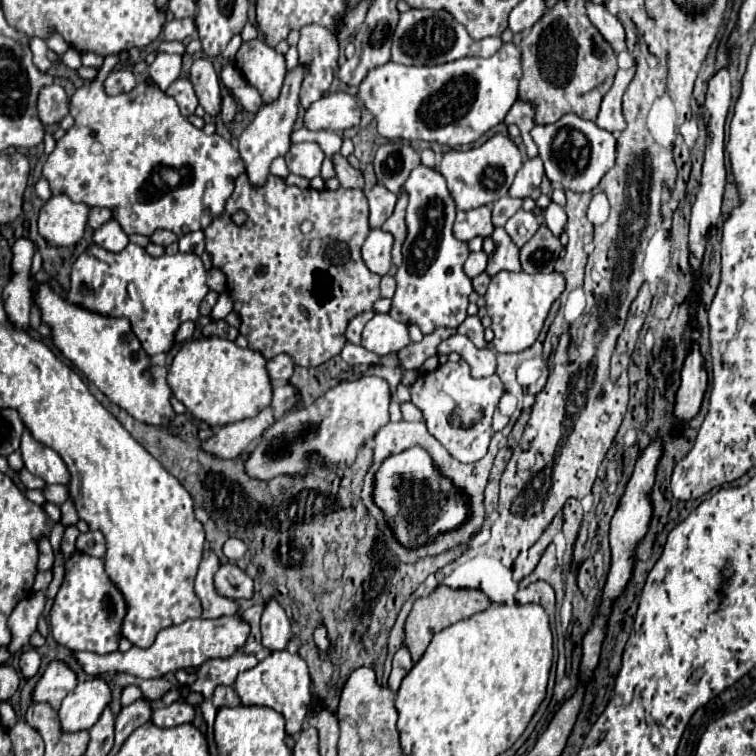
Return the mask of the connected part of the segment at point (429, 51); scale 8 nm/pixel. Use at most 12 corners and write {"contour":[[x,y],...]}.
{"contour":[[410,9],[392,61],[438,65],[490,57],[500,37],[476,41],[448,11]]}

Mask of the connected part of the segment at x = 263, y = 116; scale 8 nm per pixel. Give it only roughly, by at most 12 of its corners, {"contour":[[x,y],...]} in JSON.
{"contour":[[296,67],[276,101],[260,107],[238,139],[252,187],[290,149],[298,91]]}

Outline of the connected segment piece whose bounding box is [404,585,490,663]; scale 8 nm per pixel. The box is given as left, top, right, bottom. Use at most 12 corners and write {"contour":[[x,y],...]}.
{"contour":[[440,585],[406,619],[412,661],[438,631],[490,607],[478,589]]}

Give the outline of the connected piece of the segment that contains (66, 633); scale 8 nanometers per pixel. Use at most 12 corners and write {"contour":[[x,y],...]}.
{"contour":[[64,559],[50,609],[56,643],[118,649],[124,595],[104,559]]}

